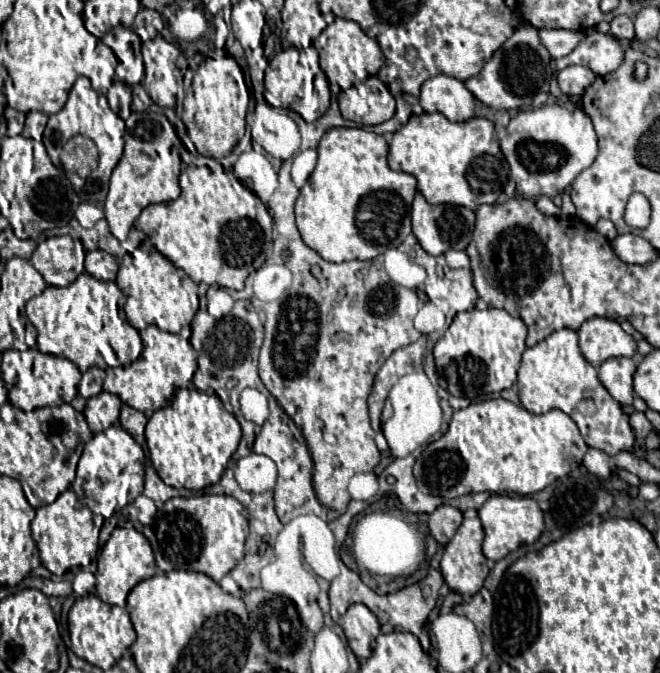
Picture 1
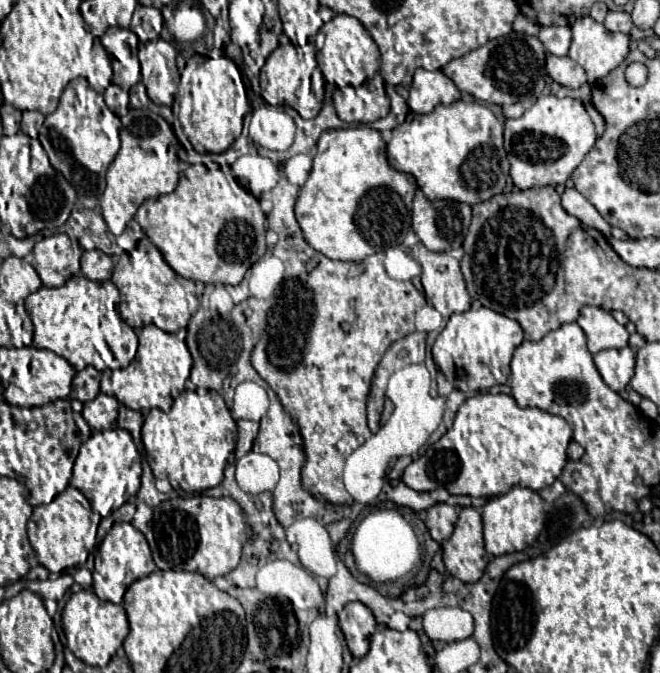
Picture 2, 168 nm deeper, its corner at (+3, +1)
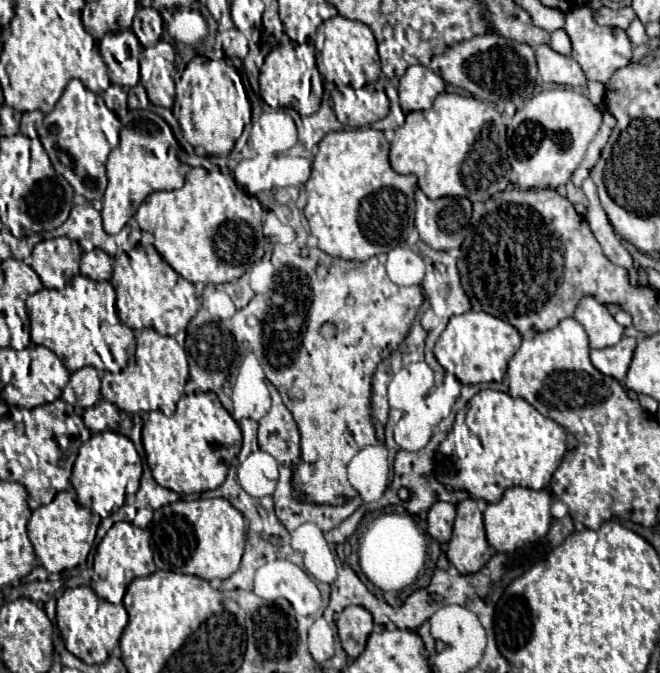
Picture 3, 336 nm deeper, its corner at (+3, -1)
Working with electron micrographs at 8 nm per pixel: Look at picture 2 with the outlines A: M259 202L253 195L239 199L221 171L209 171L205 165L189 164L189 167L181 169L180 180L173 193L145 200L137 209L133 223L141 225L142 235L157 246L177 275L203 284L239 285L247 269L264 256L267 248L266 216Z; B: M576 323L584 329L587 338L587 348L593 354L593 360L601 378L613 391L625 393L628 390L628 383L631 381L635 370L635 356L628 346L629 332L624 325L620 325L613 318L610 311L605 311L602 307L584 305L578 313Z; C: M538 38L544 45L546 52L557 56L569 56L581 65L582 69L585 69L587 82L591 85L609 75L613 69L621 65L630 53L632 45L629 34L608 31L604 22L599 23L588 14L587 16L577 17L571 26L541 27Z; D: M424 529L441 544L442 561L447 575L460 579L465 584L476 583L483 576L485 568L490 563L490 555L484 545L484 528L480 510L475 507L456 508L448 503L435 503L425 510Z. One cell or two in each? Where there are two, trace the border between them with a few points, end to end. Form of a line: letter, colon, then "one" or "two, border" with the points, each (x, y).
A: one
B: two, border (627, 346), (605, 348), (593, 354)
C: two, border (570, 26), (571, 39), (569, 41), (568, 55)
D: two, border (459, 509), (451, 534), (441, 544)

